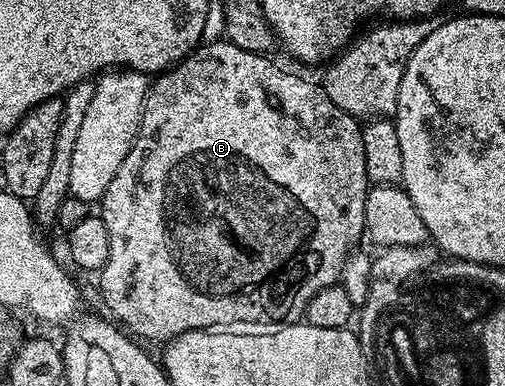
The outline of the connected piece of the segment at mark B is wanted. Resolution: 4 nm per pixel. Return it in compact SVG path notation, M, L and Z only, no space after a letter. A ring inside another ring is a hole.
M228 41L203 42L155 79L158 80L155 83L153 80L146 92L138 136L100 200L100 214L104 225L108 225L108 261L96 275L103 305L127 332L142 341L169 341L186 331L226 329L238 325L234 323L285 325L299 322L306 314L311 297L341 280L338 278L346 267L346 254L358 238L363 238L366 229L364 201L372 184L368 169L364 169L364 141L359 120L330 101L315 80L313 83L310 79L301 79L277 67L265 54L240 49L240 45Z

